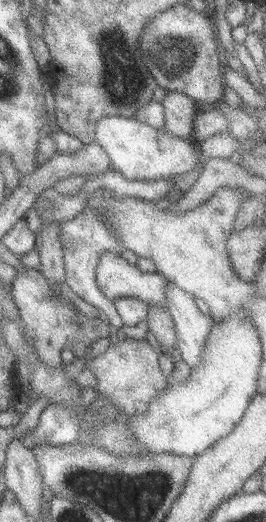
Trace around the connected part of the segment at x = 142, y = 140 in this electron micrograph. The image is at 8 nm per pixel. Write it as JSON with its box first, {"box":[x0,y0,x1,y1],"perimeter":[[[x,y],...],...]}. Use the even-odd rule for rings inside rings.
{"box":[93,115,200,180],"perimeter":[[[114,115],[98,119],[93,141],[106,153],[110,169],[128,180],[175,179],[200,165],[196,144],[191,139],[174,138],[162,128],[152,128],[134,118]]]}

